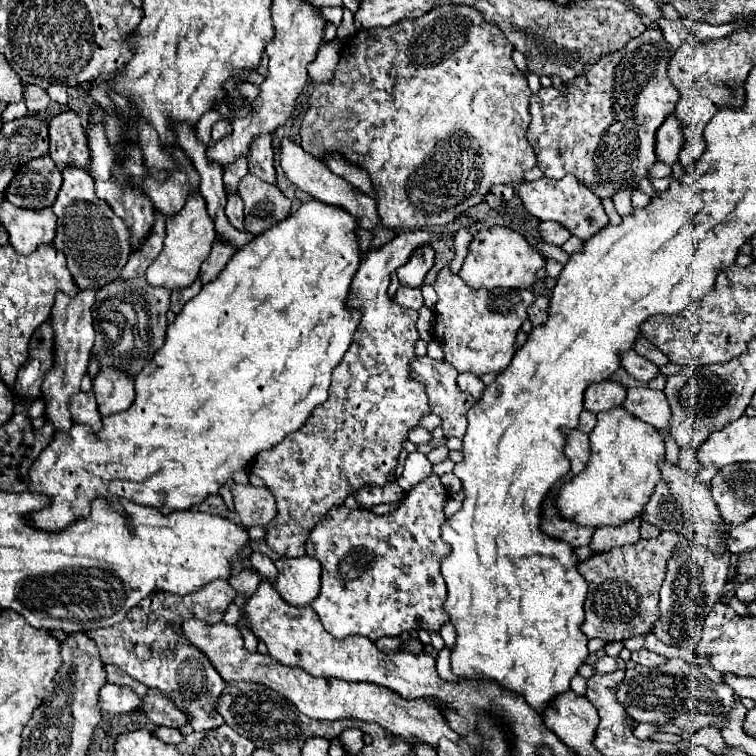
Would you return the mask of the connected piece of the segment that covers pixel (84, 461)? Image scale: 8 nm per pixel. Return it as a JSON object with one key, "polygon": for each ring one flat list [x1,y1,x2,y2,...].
{"polygon":[[311,200,303,204,295,214,285,218,281,224,275,224,273,228,265,230,261,236,255,236,255,240,249,242,249,246,243,246,235,252,235,256,229,260,225,270,217,276,217,280,203,286,203,290,189,300,183,310,177,314,177,318,167,326,165,344,153,354,147,368,143,368,135,376,135,400,133,404,119,414,111,414,103,418,103,428,99,432,91,432,89,426,73,424,69,432,55,432,49,446,39,454,39,458,29,468,29,492,43,494,49,498,49,506,31,512,27,516,27,524,35,530,43,532,61,532,67,526,71,526,73,520,87,518,91,502,95,498,105,498,113,504,115,510,123,513,119,504,121,498,133,500,143,506,153,506,163,514,175,512,175,510,189,510,189,506,205,502,207,494,219,494,219,488,229,484,233,480,233,474,237,470,243,470,261,450,269,450,277,446,287,434,297,432,315,406,323,404,329,398,329,384,331,384,331,372,341,362,345,352,351,346,353,334,357,330,361,314,357,310,347,310,347,296,349,296,349,284,353,280,353,274,359,268,361,256,359,256,359,244,355,236,357,220,353,220,345,210,337,206,323,204,319,200]]}

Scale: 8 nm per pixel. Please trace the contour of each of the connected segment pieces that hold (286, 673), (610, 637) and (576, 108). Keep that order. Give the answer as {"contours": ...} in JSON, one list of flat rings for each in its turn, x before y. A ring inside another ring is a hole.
{"contours":[[[185,620,183,632,191,644,197,644,197,648,201,648,201,652,209,656,211,664,217,668,219,676,225,682,257,682,271,686,275,692,281,692,285,698,289,698,297,706,297,710,309,718,315,720,359,718,365,722,377,722,385,730,399,734,403,740,409,740,409,744,417,740,433,748,437,748,437,740,441,736,459,740,459,734,455,734,445,724,445,720,441,720,441,708,437,708,433,700,405,700,397,696,393,690,369,682,345,682,337,678,309,676,301,668,289,668,267,654,259,652,251,654,243,646,243,636,239,628,229,626,225,622,207,624,205,620]],[[661,532,653,540,639,540,633,546,613,548,607,554,593,554,589,560,579,562,577,570,581,572,581,576,589,584,587,600,585,600,585,624,581,626,585,636,587,638,601,638,603,642,615,642,615,640,623,642,631,636,647,634,653,628,653,622,659,617,659,588,665,578,667,560,673,556,673,552,677,552,683,546,687,546,683,536,679,536,675,532]],[[647,28,621,50,603,54,595,64,587,64,581,76,569,84,563,84,565,92,559,92,551,86,531,94,531,124,527,130,527,140,535,150,537,166,543,170,543,174,553,180,573,174,601,200,613,198,619,190,637,188,641,178,649,178,649,168,657,162,655,134,665,118,673,114,673,108,679,100,679,92,667,76,669,60,671,46,663,38,663,32]]]}

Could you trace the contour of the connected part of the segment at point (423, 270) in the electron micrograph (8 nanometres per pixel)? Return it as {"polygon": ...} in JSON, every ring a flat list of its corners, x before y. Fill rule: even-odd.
{"polygon":[[425,244,421,248,417,248,409,260,397,268,397,276,399,276,399,282,403,286,411,286,411,288,417,288,423,284,423,278,425,274,429,272,429,268,433,266,433,260,435,260,435,250,431,248,431,244]]}

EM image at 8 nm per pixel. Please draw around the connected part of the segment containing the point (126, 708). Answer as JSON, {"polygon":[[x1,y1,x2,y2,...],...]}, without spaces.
{"polygon":[[106,683,99,692,99,703,102,712,111,714,127,714,143,706,143,700,125,686]]}

